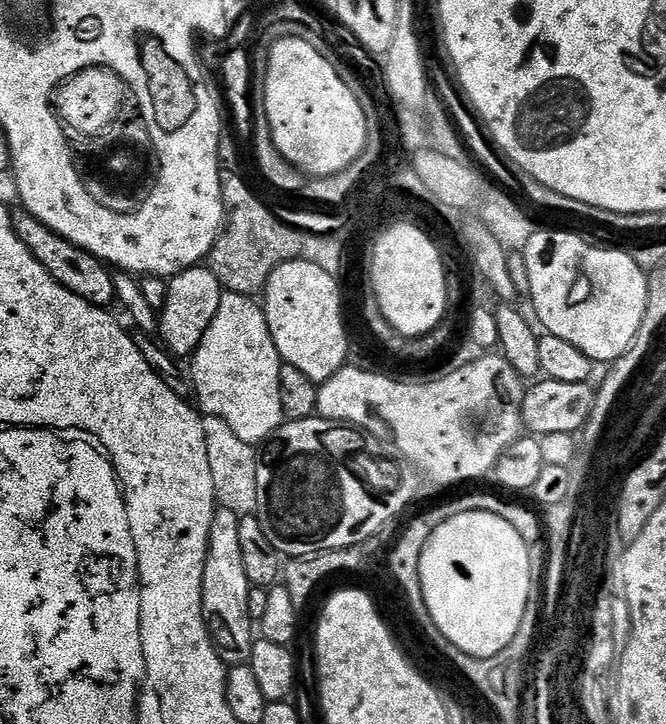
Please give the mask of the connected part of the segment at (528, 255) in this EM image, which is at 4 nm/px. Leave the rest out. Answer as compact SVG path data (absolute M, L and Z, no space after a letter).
M533 231L523 250L526 274L530 274L531 311L540 319L539 327L547 335L557 336L578 346L593 362L617 360L628 349L630 342L646 318L649 273L641 268L631 251L619 252L616 248L595 248L572 232Z

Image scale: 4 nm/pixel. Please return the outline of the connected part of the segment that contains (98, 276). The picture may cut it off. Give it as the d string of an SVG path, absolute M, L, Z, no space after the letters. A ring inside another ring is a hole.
M13 211L12 225L18 238L26 246L26 250L30 250L30 254L34 254L34 258L38 258L38 262L42 262L42 266L46 266L46 270L50 270L50 278L54 278L59 284L66 286L66 290L78 294L78 298L86 298L86 302L99 308L108 308L117 303L112 272L106 267L104 261L99 260L96 256L91 256L86 250L74 246L66 238L54 234L54 230L50 230L45 224L38 222L38 218L34 218L34 214L29 212Z

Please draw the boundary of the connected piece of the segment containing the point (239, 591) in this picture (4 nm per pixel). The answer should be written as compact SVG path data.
M221 507L210 526L210 542L206 570L202 582L204 614L210 621L212 643L225 665L247 664L252 656L254 643L254 621L249 613L249 595L253 588L246 578L246 566L242 562L242 546L238 542L240 517L229 509Z

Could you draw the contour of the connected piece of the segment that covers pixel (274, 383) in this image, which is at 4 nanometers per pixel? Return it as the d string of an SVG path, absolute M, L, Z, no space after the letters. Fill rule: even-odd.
M225 291L220 297L218 314L214 322L210 322L210 330L206 330L198 354L204 357L206 363L216 364L216 396L220 399L218 415L234 430L234 434L253 446L263 445L275 436L280 425L285 423L282 397L278 395L278 374L282 361L274 346L263 307L253 297Z

